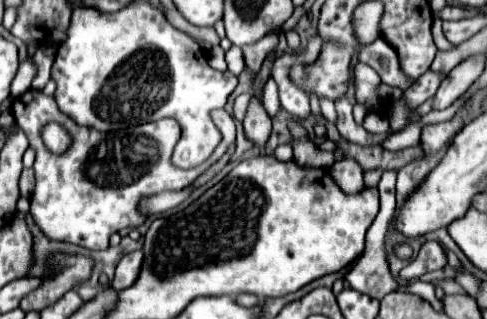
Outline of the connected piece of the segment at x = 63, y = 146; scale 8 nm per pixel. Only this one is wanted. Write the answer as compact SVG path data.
M47 124L47 128L43 128L43 142L51 152L63 152L69 148L71 138L59 128L59 124Z

